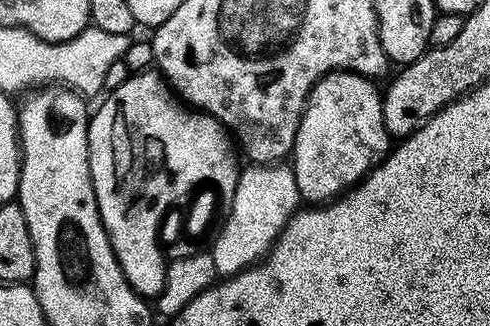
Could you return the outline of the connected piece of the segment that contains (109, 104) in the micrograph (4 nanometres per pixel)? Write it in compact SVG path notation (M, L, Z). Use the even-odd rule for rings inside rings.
M153 68L130 73L126 82L108 91L101 100L101 107L92 111L89 120L89 167L101 222L131 288L146 300L156 300L163 292L167 265L157 243L157 233L166 221L161 210L165 210L165 202L177 202L177 194L185 194L197 178L237 178L239 165L233 159L234 143L216 118L186 105Z

